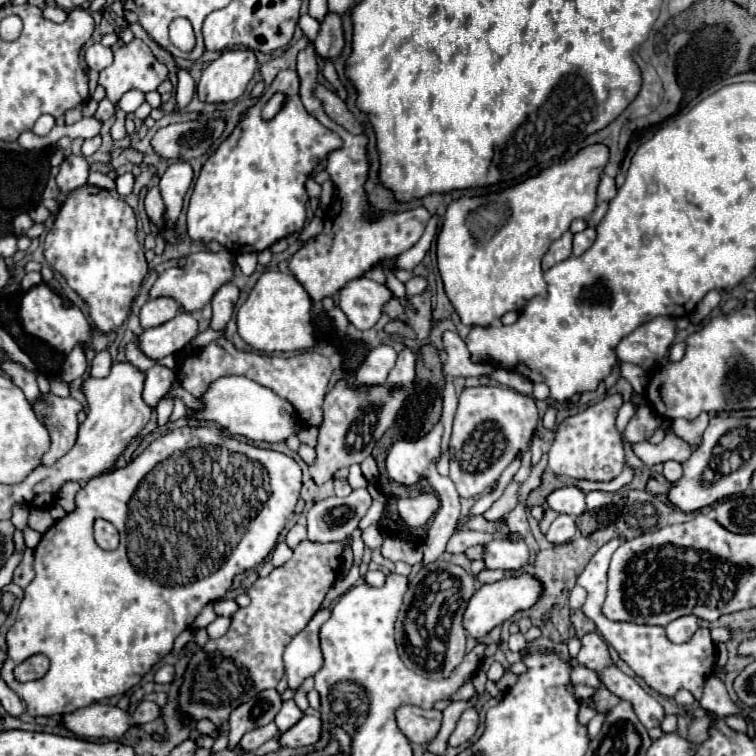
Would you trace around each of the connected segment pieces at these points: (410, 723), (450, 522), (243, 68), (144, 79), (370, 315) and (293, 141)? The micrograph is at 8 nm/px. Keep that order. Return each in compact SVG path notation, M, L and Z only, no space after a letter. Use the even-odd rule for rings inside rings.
M403 705L395 711L395 717L397 717L399 729L411 743L427 745L429 741L433 741L437 737L439 729L441 729L443 713L437 709L425 711L415 705Z
M435 463L427 471L427 481L437 491L439 509L435 513L433 525L429 527L427 539L423 543L423 563L435 561L445 551L447 541L455 533L457 519L461 517L461 505L459 505L459 495L455 493L455 485L449 477L437 473Z
M249 49L225 51L219 59L211 61L201 75L197 95L207 103L229 103L239 99L253 73L257 71L255 53Z
M133 39L129 45L115 51L113 65L99 75L99 85L105 87L111 103L119 103L123 93L131 89L143 93L155 91L165 79L167 67L153 57L151 49L141 39Z
M359 277L349 281L339 293L339 307L347 315L349 323L357 329L371 329L383 307L393 299L393 291L377 281L367 277Z
M291 69L281 71L273 79L273 83L265 89L265 93L257 99L257 103L245 111L243 119L237 123L233 133L203 163L193 187L193 195L189 199L187 233L191 239L195 241L215 239L233 255L241 255L241 253L259 253L271 247L273 243L277 243L279 239L303 229L307 219L305 203L309 199L305 191L305 181L309 179L317 163L325 159L327 153L339 149L343 141L339 141L337 133L331 133L331 129L323 127L319 121L315 121L315 117L307 113L307 109L303 109L303 103L297 97L297 91L299 91L297 71L291 71ZM277 91L287 95L287 105L271 121L263 121L261 107Z

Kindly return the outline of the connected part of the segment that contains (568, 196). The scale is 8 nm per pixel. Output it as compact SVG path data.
M587 145L565 163L553 163L513 187L503 191L489 191L485 197L459 197L449 203L443 227L437 237L437 265L445 293L465 325L489 325L493 319L503 317L507 311L523 309L531 297L545 295L541 259L547 247L569 229L573 219L585 219L593 213L599 179L607 163L607 145Z

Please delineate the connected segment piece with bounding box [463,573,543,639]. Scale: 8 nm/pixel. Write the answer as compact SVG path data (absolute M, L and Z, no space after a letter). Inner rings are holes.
M521 573L521 575L515 575L515 577L505 577L497 583L483 585L469 601L467 611L463 615L463 625L465 625L469 635L473 635L475 639L481 639L493 627L511 619L517 611L531 609L539 601L541 595L543 595L543 583L535 575L529 575L529 573Z

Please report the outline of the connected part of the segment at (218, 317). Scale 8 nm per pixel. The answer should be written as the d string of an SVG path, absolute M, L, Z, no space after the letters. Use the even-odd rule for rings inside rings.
M233 283L223 285L211 299L211 307L213 307L213 319L211 319L211 327L213 329L225 329L225 325L229 323L229 319L233 317L233 309L237 305L239 299L239 287Z

